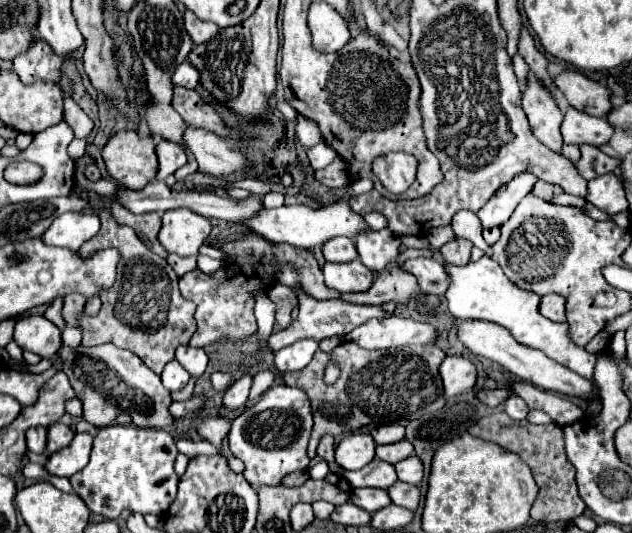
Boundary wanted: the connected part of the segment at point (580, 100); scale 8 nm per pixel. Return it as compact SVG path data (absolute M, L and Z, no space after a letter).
M573 70L563 72L555 78L555 84L573 108L599 118L605 118L611 112L611 92L583 74Z

